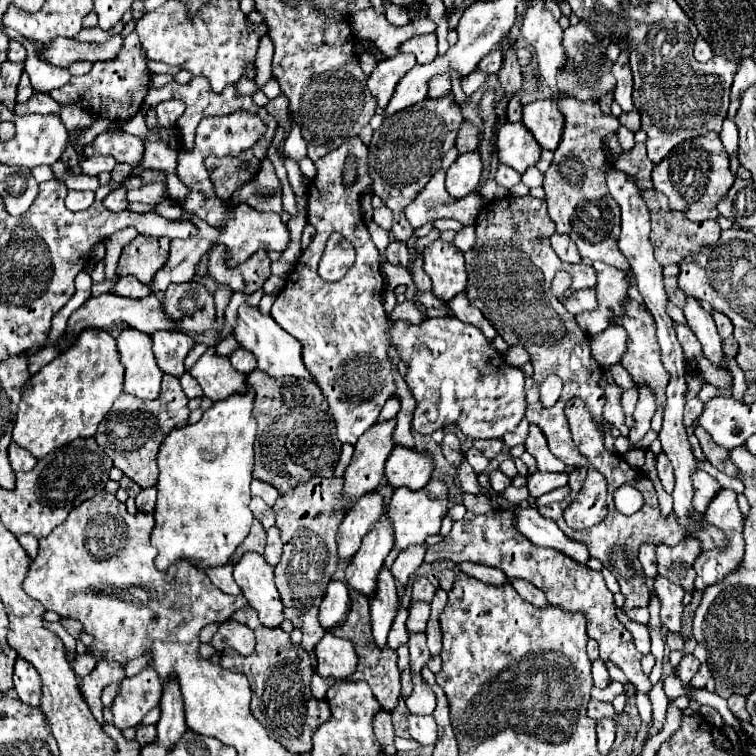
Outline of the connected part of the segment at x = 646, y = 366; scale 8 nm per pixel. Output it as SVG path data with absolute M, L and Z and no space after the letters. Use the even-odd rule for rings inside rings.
M627 300L625 302L625 316L613 318L613 322L621 324L629 334L627 354L623 356L621 364L629 370L629 374L633 376L633 380L637 384L649 384L653 388L657 406L661 406L663 404L663 392L665 392L665 386L667 386L667 372L665 372L665 368L663 368L663 364L659 360L659 348L657 348L657 340L655 340L655 328L653 328L651 314L645 312L641 304L637 304L633 300Z

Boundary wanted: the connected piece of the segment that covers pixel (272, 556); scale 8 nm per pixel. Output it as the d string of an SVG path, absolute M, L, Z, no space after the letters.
M273 526L271 530L267 530L267 548L265 548L265 560L275 566L279 562L281 556L281 536L279 536L279 528Z

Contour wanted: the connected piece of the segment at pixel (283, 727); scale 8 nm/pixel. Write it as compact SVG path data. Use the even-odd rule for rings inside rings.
M243 606L231 618L255 630L257 648L251 656L241 656L231 648L223 650L221 666L231 672L241 672L247 676L251 684L251 692L253 692L251 712L263 724L263 728L269 732L273 740L277 740L283 748L295 754L311 752L311 736L323 722L331 718L331 710L329 710L329 704L311 696L313 666L311 666L309 654L303 652L299 644L293 644L285 630L263 628L255 608L251 606Z

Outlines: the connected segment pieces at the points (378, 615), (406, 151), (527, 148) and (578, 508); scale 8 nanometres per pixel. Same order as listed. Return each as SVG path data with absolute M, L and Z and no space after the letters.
M381 570L379 574L379 586L375 596L371 598L371 630L373 630L373 640L377 648L387 646L387 634L391 630L393 618L397 616L397 590L395 590L395 578L391 576L389 570Z
M447 94L437 100L425 98L419 104L405 108L403 112L397 112L395 116L387 116L381 128L373 132L373 140L369 144L371 190L383 200L387 208L391 208L391 232L397 240L407 242L413 236L413 228L405 218L405 208L417 198L417 194L441 168L443 156L449 148L455 146L455 136L461 120L463 116L459 104L455 102L453 94Z
M503 122L497 128L497 156L499 162L511 166L517 172L525 172L539 160L541 146L531 132L521 124Z
M589 466L589 474L575 496L575 500L565 510L565 522L575 530L585 530L599 524L607 516L607 482L603 474Z

